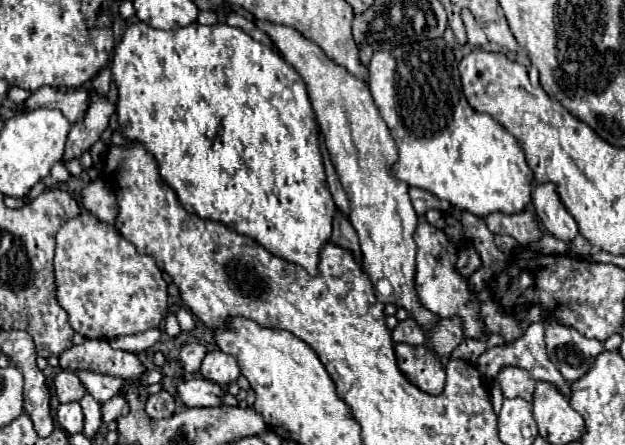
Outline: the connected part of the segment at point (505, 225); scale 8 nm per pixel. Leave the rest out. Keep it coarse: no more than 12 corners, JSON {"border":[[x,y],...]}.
{"border":[[494,213],[484,221],[494,235],[520,245],[544,237],[536,215]]}

